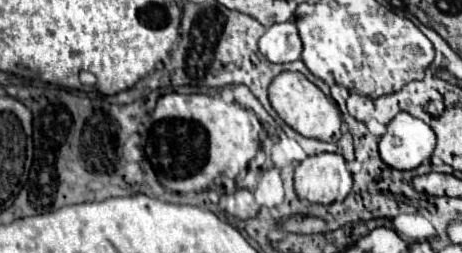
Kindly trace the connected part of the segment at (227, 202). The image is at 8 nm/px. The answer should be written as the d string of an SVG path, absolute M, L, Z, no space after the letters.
M238 189L232 195L222 195L220 197L220 209L226 211L228 215L234 215L238 219L252 219L258 213L258 205L248 189Z

